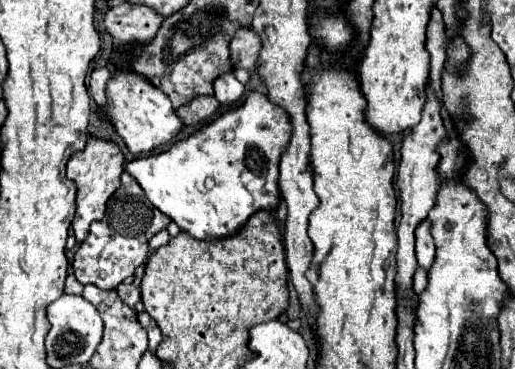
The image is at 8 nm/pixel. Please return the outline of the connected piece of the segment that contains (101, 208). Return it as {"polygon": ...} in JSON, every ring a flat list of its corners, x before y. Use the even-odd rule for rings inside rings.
{"polygon":[[92,137,84,151,76,151,66,167,66,175,76,183,78,195,76,195,76,217,72,221,76,241,82,243,88,235,88,227,92,221,102,219,106,213,106,201,114,193,116,185,120,185,120,175,124,173,124,155,120,147,112,141,104,141,100,137]]}

